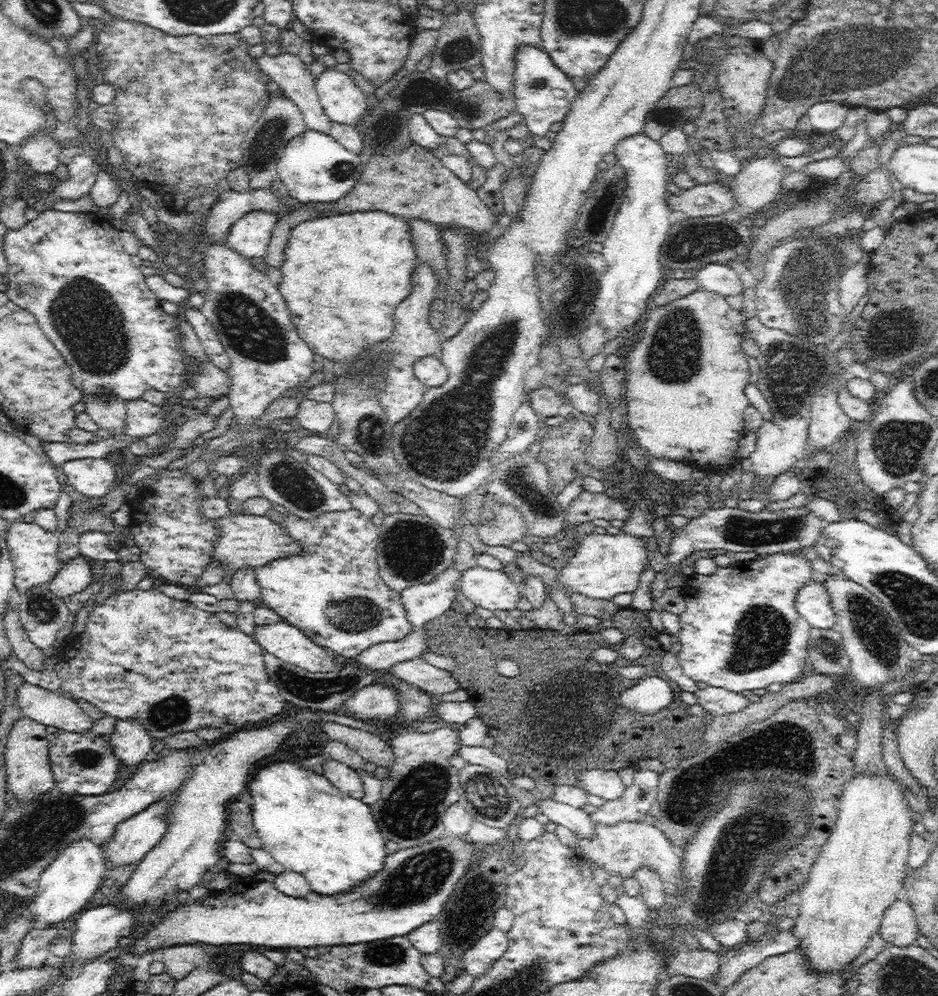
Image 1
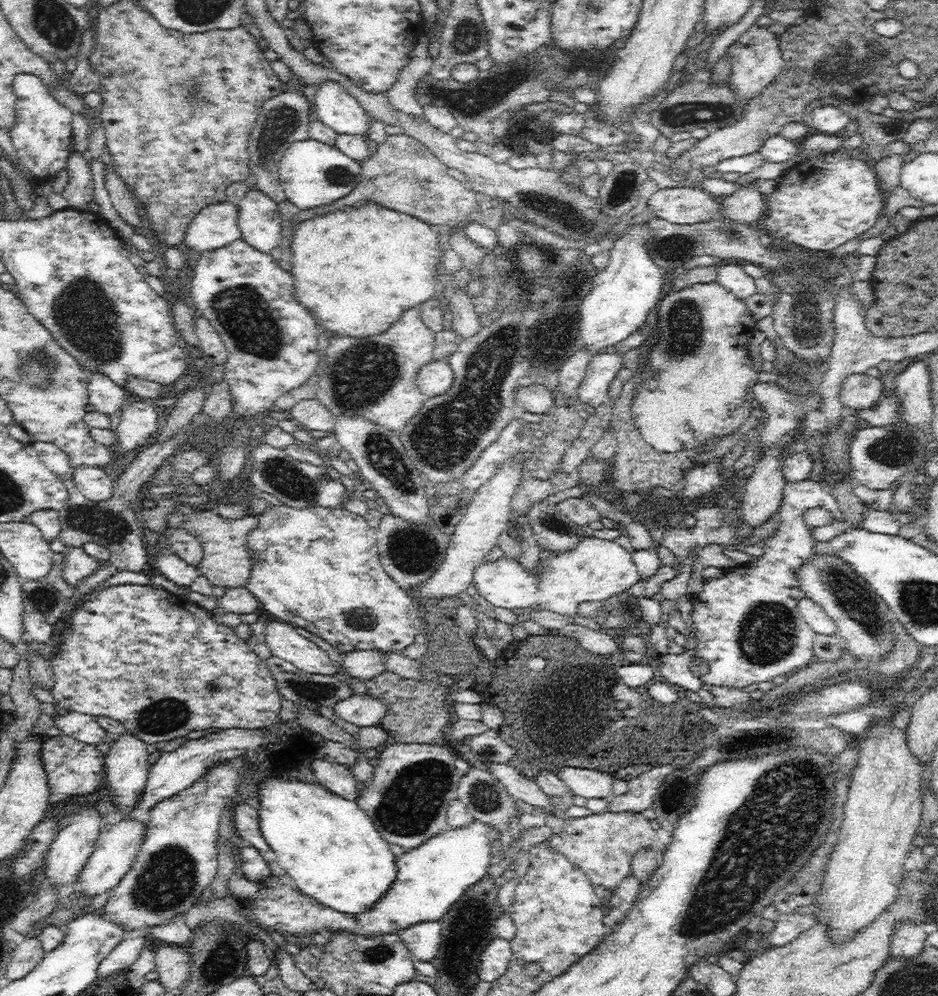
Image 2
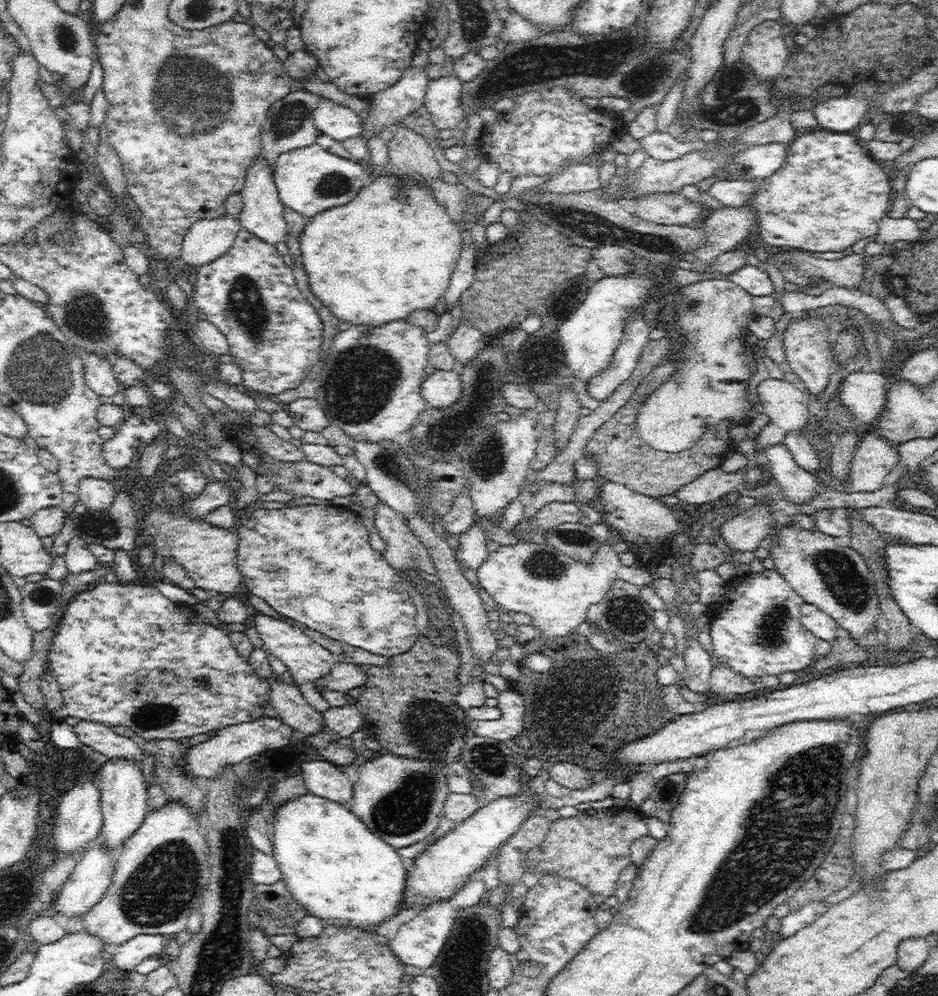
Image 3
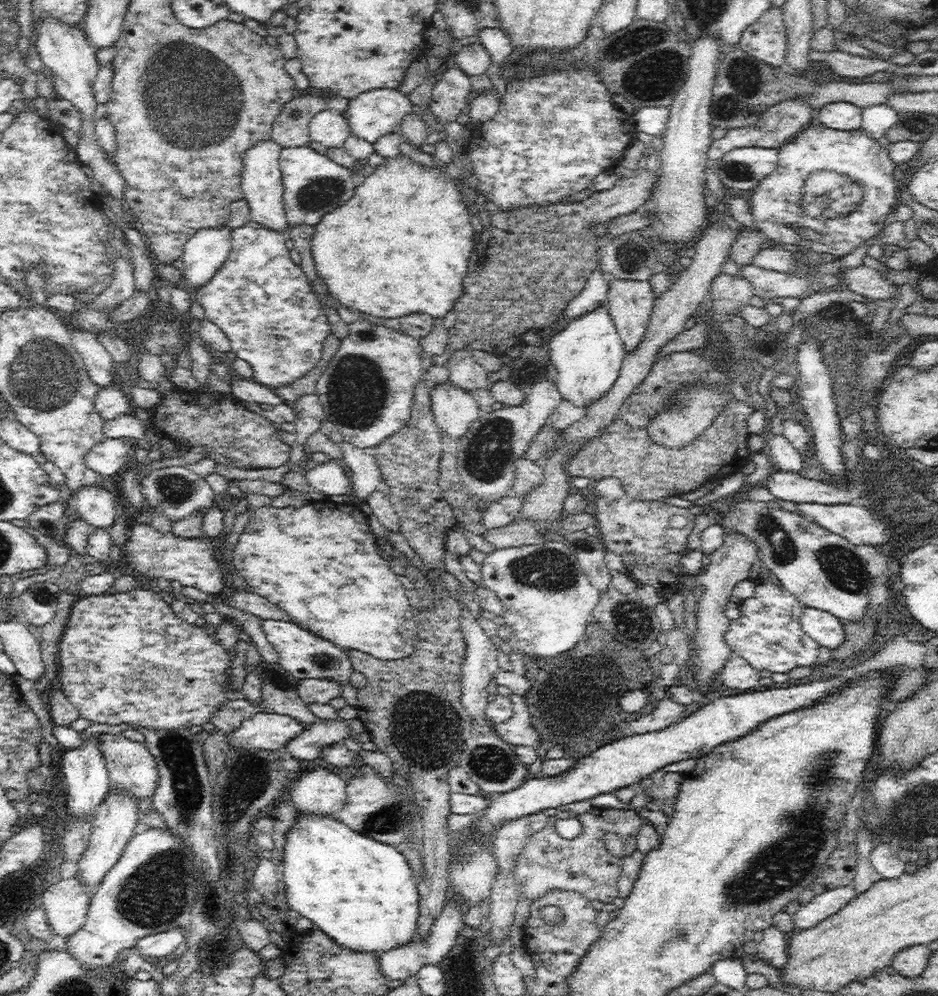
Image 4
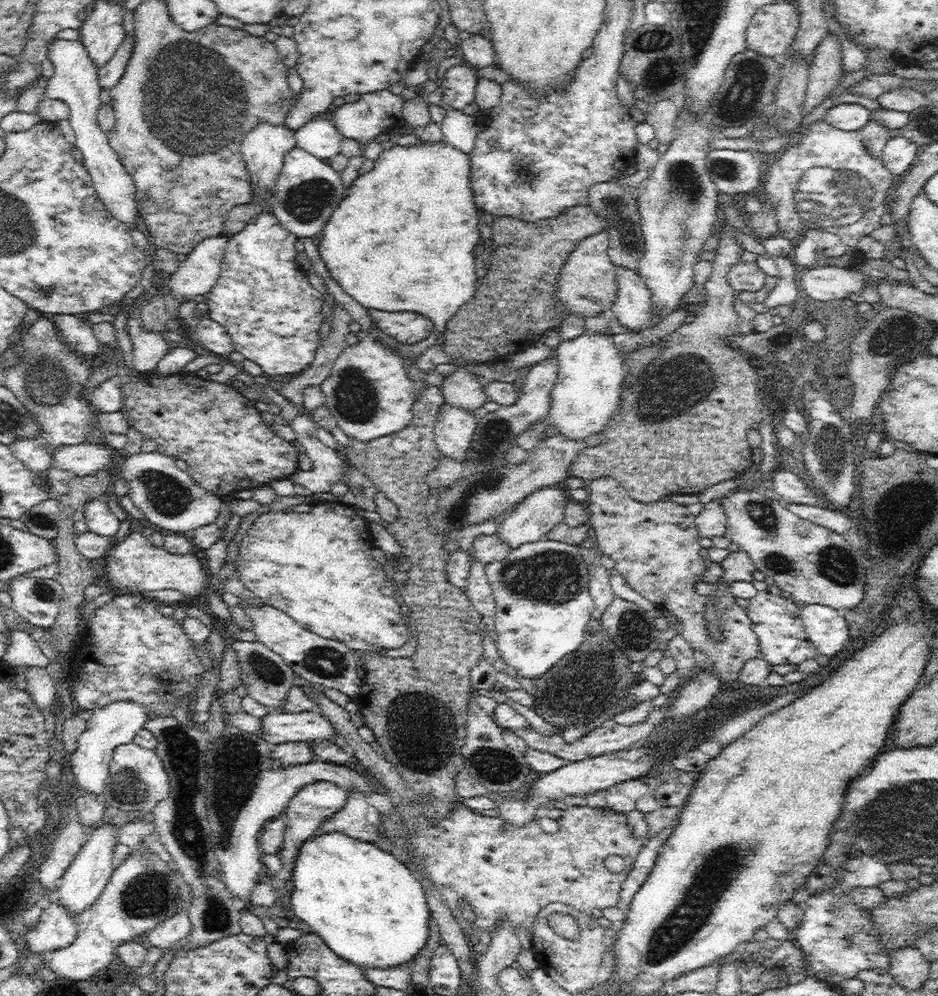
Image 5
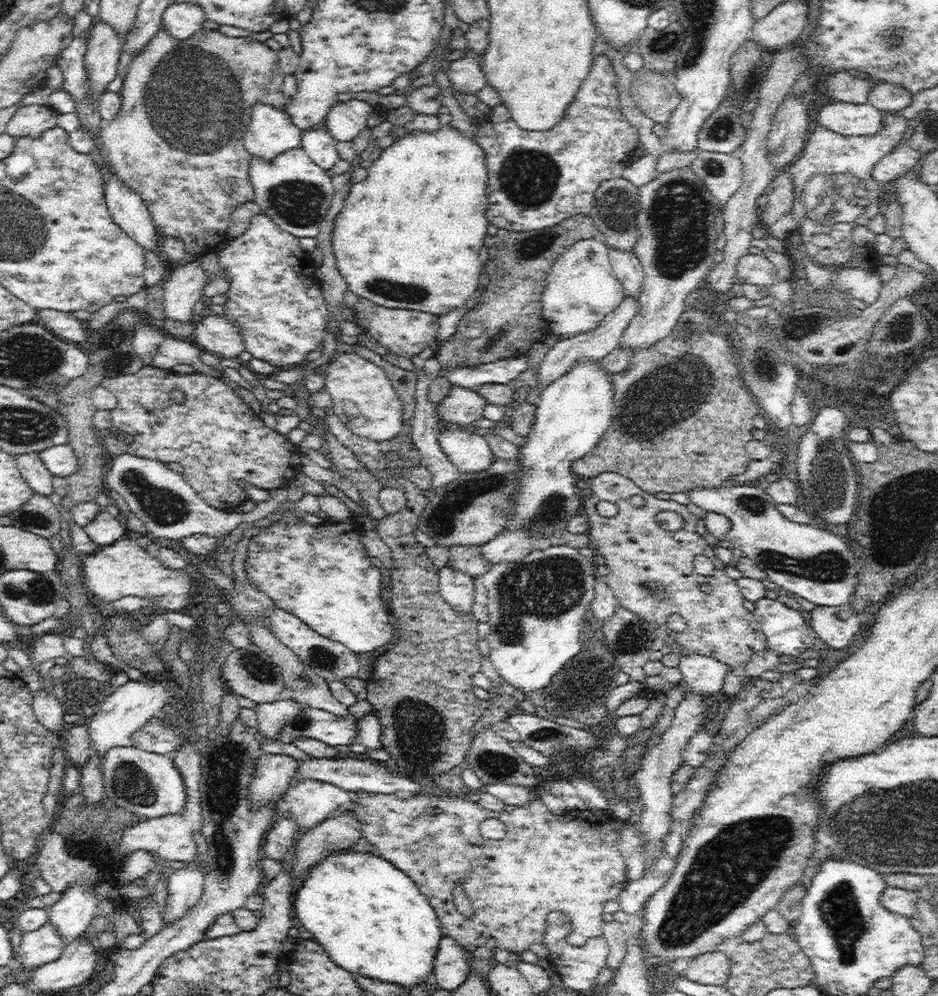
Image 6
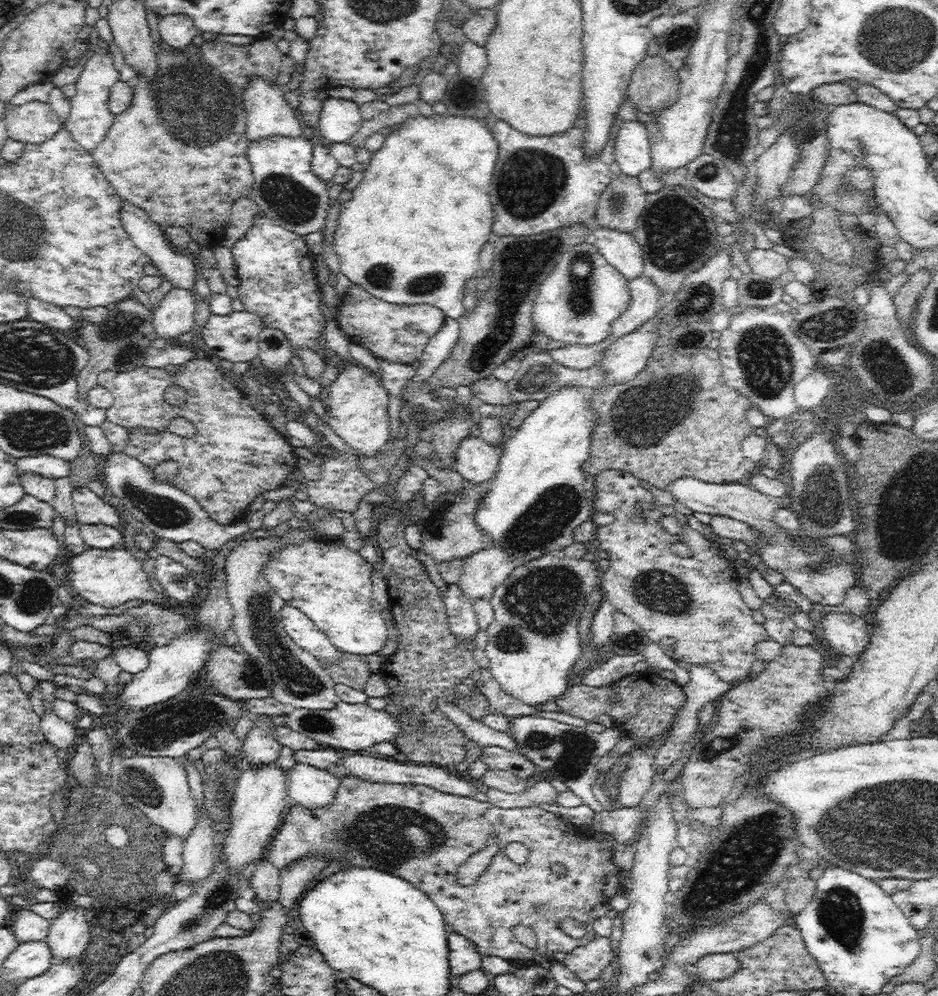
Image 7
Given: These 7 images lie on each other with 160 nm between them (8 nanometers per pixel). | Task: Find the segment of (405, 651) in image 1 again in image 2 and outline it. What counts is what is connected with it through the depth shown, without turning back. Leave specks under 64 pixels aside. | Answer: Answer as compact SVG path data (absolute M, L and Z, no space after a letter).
M354 650L350 652L345 652L342 654L342 664L341 669L351 676L352 678L359 678L361 681L367 681L370 678L374 678L378 676L378 674L382 673L385 670L384 661L385 654L390 652L382 652L381 650Z

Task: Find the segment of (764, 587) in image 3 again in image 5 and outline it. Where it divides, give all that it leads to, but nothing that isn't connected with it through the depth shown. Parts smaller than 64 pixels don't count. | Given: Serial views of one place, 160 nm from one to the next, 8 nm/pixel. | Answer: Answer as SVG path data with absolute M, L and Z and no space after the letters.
M757 591L756 596L749 599L745 608L752 620L752 631L756 633L760 645L760 657L764 657L772 666L782 664L799 664L816 656L817 648L809 640L801 619L801 608L792 599L781 595Z

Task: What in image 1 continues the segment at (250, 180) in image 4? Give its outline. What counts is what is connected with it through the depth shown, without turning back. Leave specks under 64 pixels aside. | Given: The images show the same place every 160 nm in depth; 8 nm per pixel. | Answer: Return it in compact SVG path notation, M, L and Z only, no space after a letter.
M253 210L232 224L230 230L228 230L228 236L220 243L231 249L236 249L237 253L242 254L242 256L246 258L264 256L264 254L266 254L268 243L270 242L272 230L274 230L277 222L277 213Z

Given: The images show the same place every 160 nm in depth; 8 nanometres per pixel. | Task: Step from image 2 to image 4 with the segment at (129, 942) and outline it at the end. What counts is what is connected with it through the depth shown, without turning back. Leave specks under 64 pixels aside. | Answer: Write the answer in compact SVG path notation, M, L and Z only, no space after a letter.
M181 927L166 932L145 936L136 941L134 947L147 960L155 961L174 952L185 939Z

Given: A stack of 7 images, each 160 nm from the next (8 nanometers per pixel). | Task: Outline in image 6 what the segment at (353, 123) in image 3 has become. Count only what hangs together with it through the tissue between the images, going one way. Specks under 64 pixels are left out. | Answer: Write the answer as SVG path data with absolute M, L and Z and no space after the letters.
M306 129L302 131L301 146L304 152L320 168L331 173L336 161L339 159L339 152L336 148L337 140L327 129Z

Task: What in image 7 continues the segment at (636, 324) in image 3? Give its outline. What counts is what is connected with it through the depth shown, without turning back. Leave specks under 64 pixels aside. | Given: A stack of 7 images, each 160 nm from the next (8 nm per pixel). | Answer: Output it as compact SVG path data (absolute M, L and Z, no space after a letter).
M592 227L595 245L614 270L626 280L642 276L644 259L642 249L632 233L612 230L610 227Z

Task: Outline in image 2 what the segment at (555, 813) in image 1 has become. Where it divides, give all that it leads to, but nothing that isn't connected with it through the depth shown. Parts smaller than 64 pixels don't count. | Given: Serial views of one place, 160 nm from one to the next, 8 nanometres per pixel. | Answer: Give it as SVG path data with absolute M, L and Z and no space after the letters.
M495 763L490 766L490 770L514 800L521 800L533 807L542 808L545 815L554 814L550 796L540 789L535 780L522 777L520 772L517 772L508 764Z

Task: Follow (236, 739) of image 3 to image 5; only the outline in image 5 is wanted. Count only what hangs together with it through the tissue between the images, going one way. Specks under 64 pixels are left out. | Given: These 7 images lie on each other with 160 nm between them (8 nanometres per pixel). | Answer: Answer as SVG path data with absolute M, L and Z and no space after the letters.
M304 711L269 712L261 718L258 737L268 741L272 746L283 742L302 742L318 738L332 739L336 734L334 724L322 713Z

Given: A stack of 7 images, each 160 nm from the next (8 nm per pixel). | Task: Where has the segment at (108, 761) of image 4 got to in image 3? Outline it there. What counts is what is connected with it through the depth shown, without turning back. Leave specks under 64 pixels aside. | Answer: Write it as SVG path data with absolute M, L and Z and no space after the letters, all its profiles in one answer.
M81 720L72 726L82 744L91 746L109 759L126 759L141 764L145 751L128 737L114 733L110 727L99 722Z

